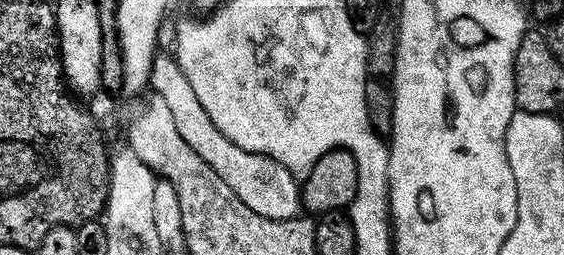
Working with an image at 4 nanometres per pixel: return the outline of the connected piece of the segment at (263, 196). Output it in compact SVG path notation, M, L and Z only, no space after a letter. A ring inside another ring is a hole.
M156 54L154 63L151 64L149 85L156 96L165 100L165 107L168 108L181 139L220 175L225 185L241 199L245 207L249 207L257 215L278 221L294 220L300 214L302 190L296 174L289 172L283 164L277 163L273 158L263 153L245 151L225 137L203 109L193 87L185 79L178 61L170 54Z

